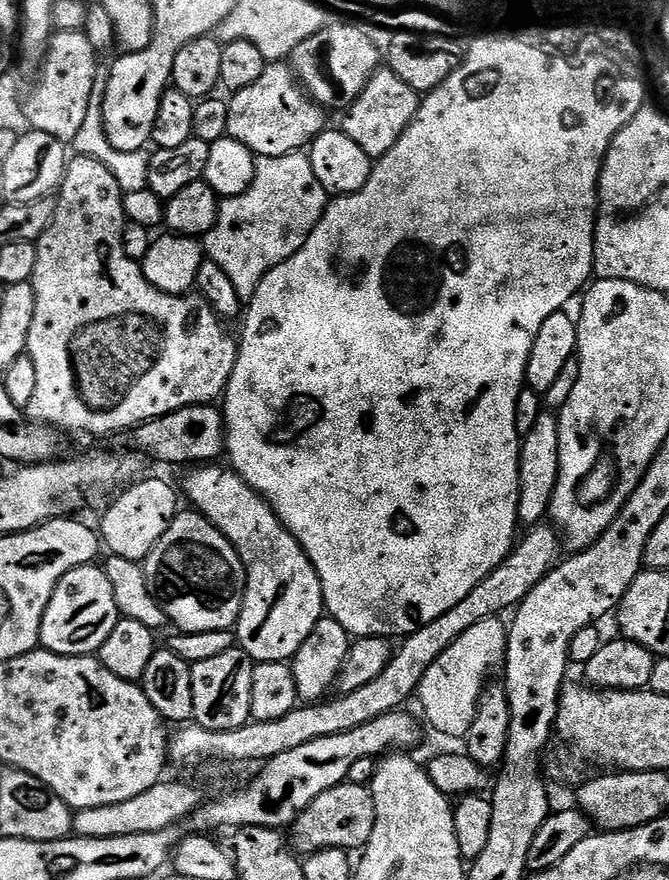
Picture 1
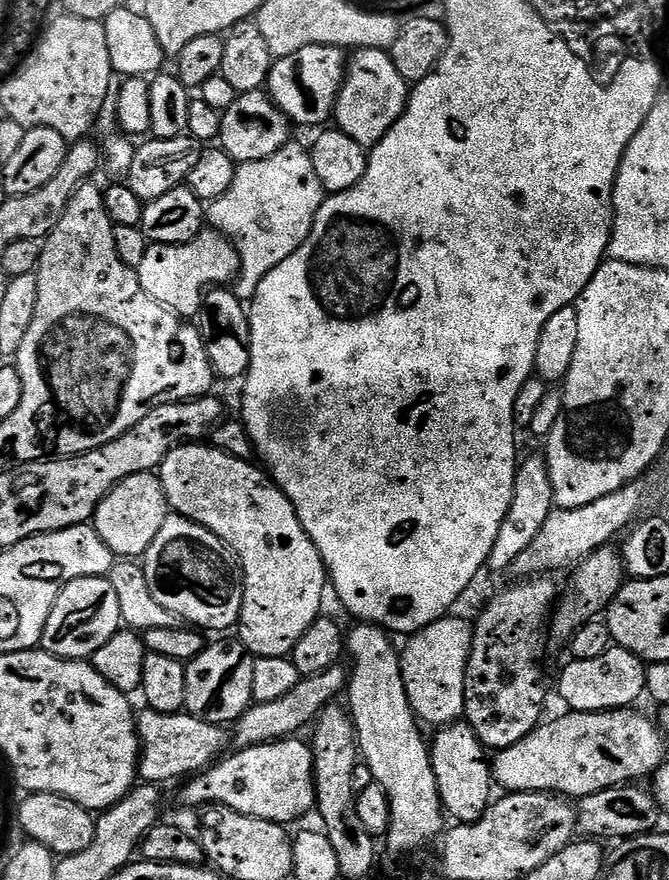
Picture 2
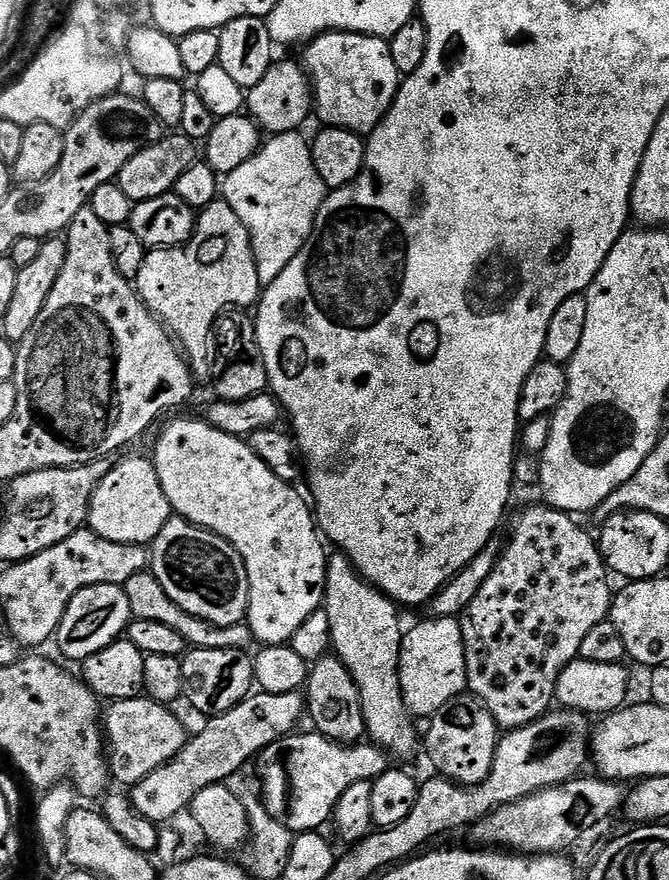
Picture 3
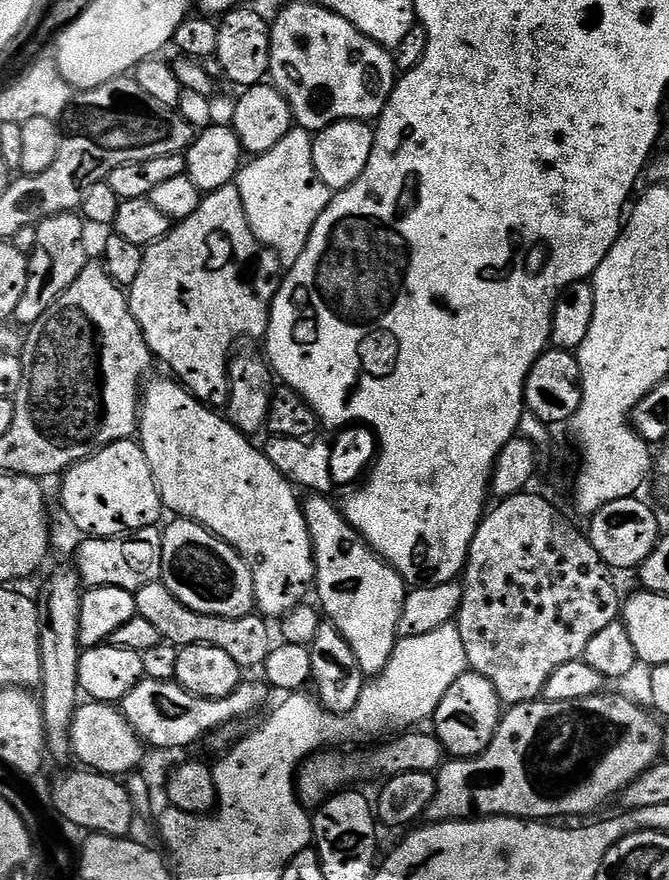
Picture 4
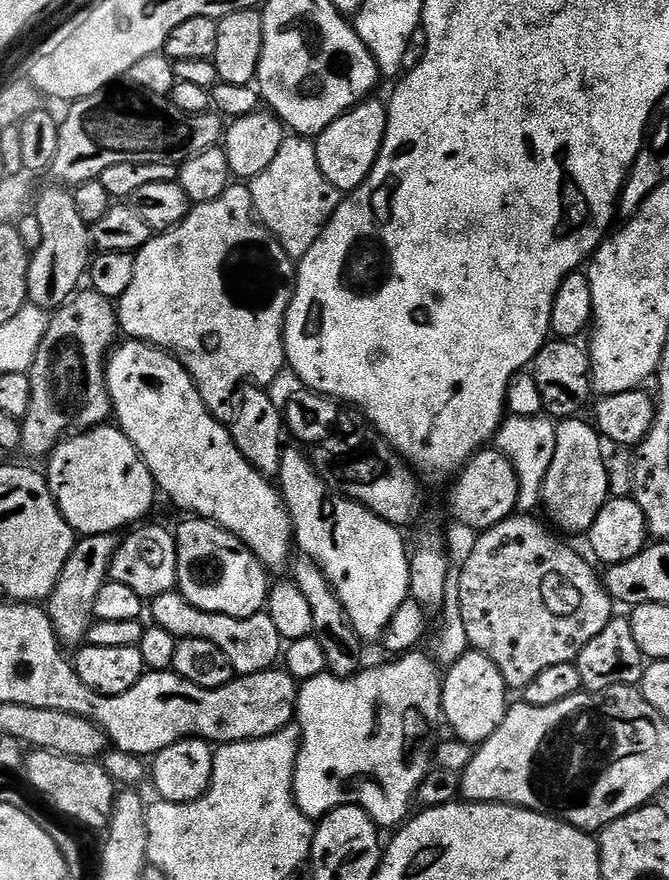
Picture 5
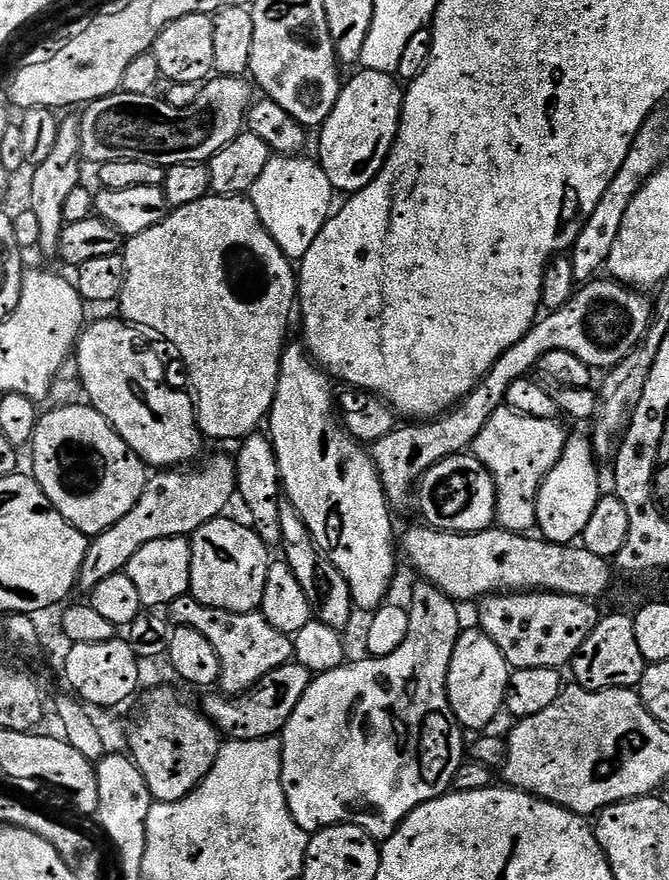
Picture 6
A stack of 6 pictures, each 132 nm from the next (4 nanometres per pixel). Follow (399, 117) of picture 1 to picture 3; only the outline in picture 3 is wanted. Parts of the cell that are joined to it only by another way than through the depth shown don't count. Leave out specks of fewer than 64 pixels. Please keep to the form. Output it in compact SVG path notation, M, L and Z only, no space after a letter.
M323 32L321 36L316 36L314 39L308 41L303 52L304 60L302 59L302 67L304 71L307 72L308 79L312 81L312 102L314 105L315 119L320 119L321 121L319 123L321 125L330 128L344 128L348 132L371 134L371 132L384 121L384 116L390 110L390 106L396 97L396 91L398 91L402 83L402 77L398 70L398 66L394 66L394 58L390 58L390 46L388 45L388 40L382 36L363 36L357 32Z

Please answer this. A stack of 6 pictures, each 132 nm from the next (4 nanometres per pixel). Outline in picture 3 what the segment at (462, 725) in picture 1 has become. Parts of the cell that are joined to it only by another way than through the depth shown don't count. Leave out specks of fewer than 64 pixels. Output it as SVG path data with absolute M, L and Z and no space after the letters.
M455 616L427 618L404 632L400 647L400 689L404 704L413 717L431 718L456 696L465 695L468 687L466 654L462 626Z

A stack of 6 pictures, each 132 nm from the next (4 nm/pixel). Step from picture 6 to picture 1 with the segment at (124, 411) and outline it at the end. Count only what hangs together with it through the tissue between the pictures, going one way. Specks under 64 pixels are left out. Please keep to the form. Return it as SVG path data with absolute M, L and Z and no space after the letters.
M196 466L184 480L184 492L193 509L206 517L216 529L234 546L238 558L244 567L244 601L240 617L236 620L235 639L241 648L256 664L262 662L288 662L310 638L314 626L325 615L322 582L302 546L282 526L274 510L253 490L231 467Z

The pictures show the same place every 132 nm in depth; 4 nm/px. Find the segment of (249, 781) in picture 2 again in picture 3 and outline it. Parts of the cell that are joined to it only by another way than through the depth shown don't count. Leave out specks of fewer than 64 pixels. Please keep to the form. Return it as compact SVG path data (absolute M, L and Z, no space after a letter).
M315 730L283 736L259 753L260 788L264 791L263 811L294 834L315 832L331 821L338 798L354 782L377 780L390 767L389 753L378 744L337 744Z

